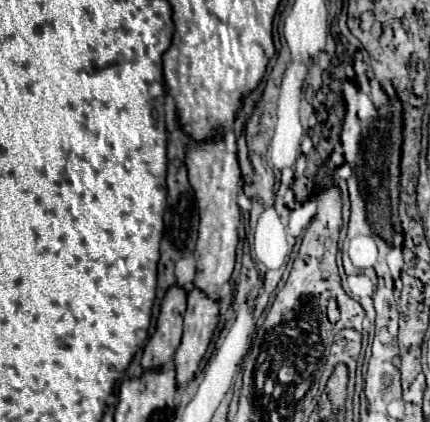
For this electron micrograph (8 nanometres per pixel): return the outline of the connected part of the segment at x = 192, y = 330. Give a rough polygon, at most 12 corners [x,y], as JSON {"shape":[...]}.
{"shape":[[187,293],[183,341],[173,359],[187,383],[219,323],[221,303]]}

